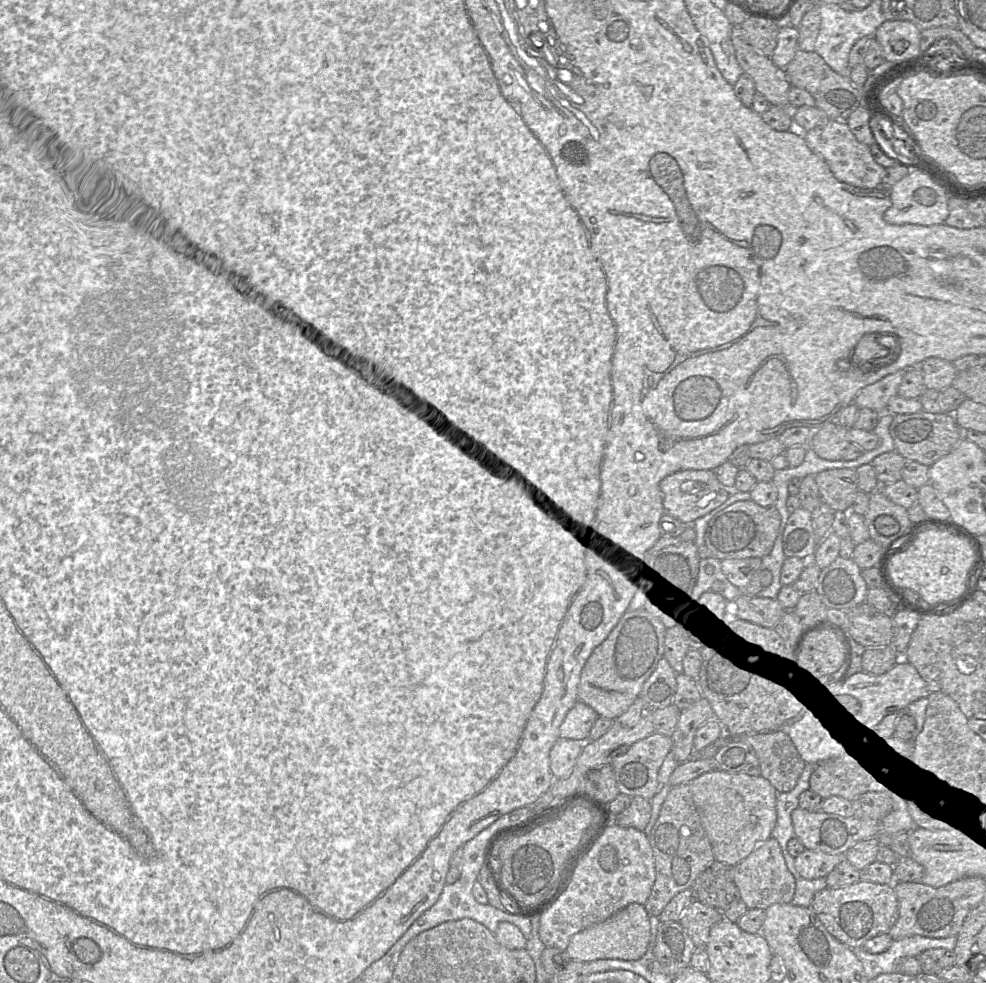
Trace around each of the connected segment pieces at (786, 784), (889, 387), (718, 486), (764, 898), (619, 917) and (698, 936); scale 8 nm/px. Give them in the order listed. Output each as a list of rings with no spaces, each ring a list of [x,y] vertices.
[[[783,730],[760,732],[726,739],[722,737],[717,742],[708,745],[699,752],[699,759],[714,759],[719,749],[729,740],[739,740],[751,745],[755,750],[761,767],[761,776],[769,780],[778,792],[790,792],[796,786],[806,762],[800,756],[797,748],[787,733]]]
[[[899,370],[862,388],[855,397],[854,403],[859,408],[869,408],[880,413],[885,412],[889,401],[898,395],[898,389],[905,373],[906,370]]]
[[[681,470],[661,480],[664,513],[669,514],[687,524],[706,515],[724,503],[731,495],[731,490],[724,486],[713,470]]]
[[[773,837],[758,845],[743,861],[731,867],[732,879],[748,909],[766,910],[776,903],[790,903],[795,893],[795,879],[788,870],[779,842]]]
[[[631,903],[607,920],[573,935],[564,951],[565,957],[581,962],[600,959],[638,960],[648,949],[651,934],[649,916],[642,904]]]
[[[693,900],[679,923],[685,929],[696,947],[705,946],[711,927],[723,919],[723,912]]]

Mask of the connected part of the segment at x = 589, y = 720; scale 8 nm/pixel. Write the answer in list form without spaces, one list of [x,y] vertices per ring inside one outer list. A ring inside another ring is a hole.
[[[577,701],[561,723],[559,737],[573,740],[588,738],[589,732],[598,717],[599,715],[593,708]]]

